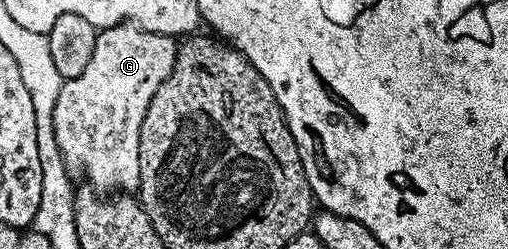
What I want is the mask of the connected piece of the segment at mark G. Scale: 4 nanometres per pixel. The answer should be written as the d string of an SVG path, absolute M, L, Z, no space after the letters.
M123 23L121 25L113 25L110 29L103 29L98 34L96 39L96 51L92 51L92 60L88 63L88 67L84 67L84 71L81 75L76 75L76 79L71 81L63 80L62 90L60 95L56 99L56 111L54 112L54 138L56 143L60 147L62 152L62 158L66 164L66 168L71 171L77 171L82 169L82 173L87 177L89 184L98 191L114 191L119 185L119 190L122 191L134 191L138 188L138 174L132 171L126 164L131 164L132 157L126 153L118 153L121 149L133 150L136 145L136 126L141 122L142 117L148 111L148 103L152 103L152 95L156 95L156 91L160 87L160 83L164 83L164 79L168 79L168 75L172 75L174 70L174 64L178 58L179 42L173 37L164 35L163 33L153 33L147 29L141 29L140 26L133 23Z

